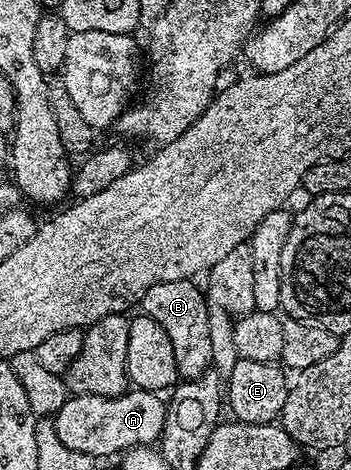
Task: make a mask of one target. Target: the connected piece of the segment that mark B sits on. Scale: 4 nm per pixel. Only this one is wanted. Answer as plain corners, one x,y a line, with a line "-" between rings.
169,280
153,284
153,288
143,293
141,299
142,313
157,320
157,324
161,324
161,328
165,328
165,333
169,335
173,356
177,360
177,372
183,380
196,378
212,369
207,299
204,291
200,287
198,290
195,284
191,280

